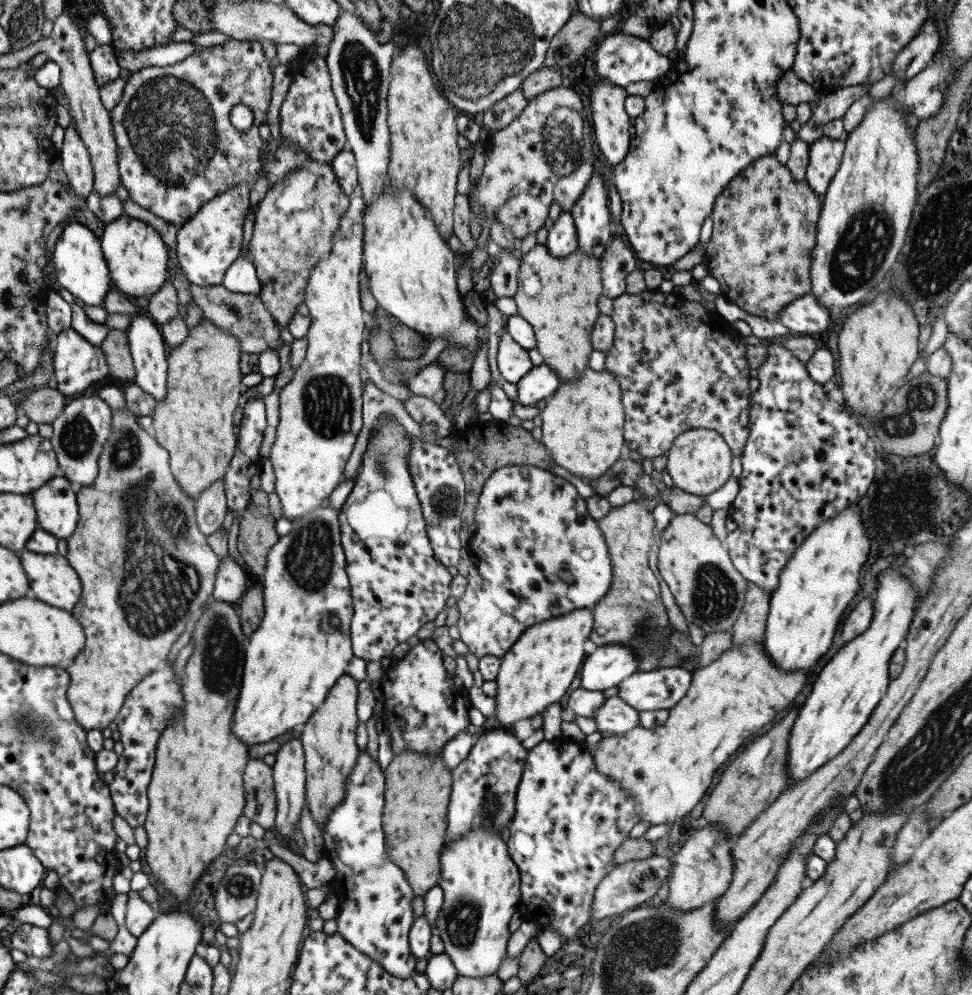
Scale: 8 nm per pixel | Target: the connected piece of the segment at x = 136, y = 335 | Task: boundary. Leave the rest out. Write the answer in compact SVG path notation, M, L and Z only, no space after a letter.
M135 314L126 330L135 366L134 382L158 403L167 395L167 353L160 326L152 318Z

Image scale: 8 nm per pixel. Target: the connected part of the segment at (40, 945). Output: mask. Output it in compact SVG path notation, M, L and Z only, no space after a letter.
M17 923L16 930L10 936L10 948L18 948L27 956L48 958L52 955L52 946L48 938L48 928L33 924Z

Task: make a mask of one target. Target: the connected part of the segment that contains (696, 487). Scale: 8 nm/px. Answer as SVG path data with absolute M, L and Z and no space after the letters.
M692 429L679 434L667 453L668 474L678 488L690 494L712 494L722 487L732 474L731 448L719 432L710 429Z

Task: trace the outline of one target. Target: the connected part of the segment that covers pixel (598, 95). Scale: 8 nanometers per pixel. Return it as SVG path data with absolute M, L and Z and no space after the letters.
M592 78L590 82L590 100L592 102L592 117L594 144L597 147L598 157L606 161L608 165L622 162L627 155L630 146L630 120L625 110L625 100L628 94L625 88L604 82L600 78Z

